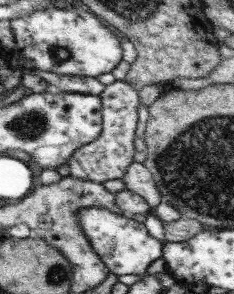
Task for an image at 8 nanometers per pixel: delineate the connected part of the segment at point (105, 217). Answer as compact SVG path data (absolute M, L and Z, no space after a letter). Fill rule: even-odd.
M84 208L79 213L80 225L83 225L84 233L94 246L96 253L103 259L104 264L116 276L140 275L148 271L148 267L163 257L163 242L154 237L147 228L145 222L138 222L123 214L112 213L109 209Z

